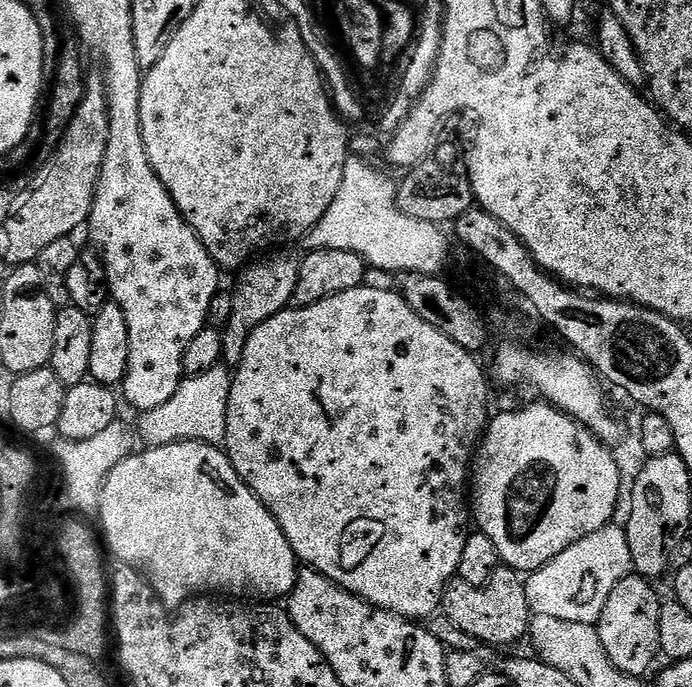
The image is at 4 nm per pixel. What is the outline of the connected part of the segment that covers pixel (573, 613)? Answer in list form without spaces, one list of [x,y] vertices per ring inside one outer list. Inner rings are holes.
[[[609,526],[583,536],[577,544],[562,550],[562,554],[524,580],[526,602],[532,616],[599,625],[600,615],[614,586],[618,586],[618,582],[625,580],[633,571],[628,533],[623,527],[616,527]]]

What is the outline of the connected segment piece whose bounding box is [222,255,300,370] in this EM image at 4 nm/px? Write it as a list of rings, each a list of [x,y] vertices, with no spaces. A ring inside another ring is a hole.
[[[271,256],[249,263],[239,273],[240,281],[237,282],[236,288],[234,287],[232,298],[232,317],[228,319],[222,332],[222,360],[229,369],[237,369],[242,362],[243,348],[250,333],[293,303],[298,286],[300,260],[296,258],[291,260],[288,256]],[[268,258],[269,260],[264,260]]]

